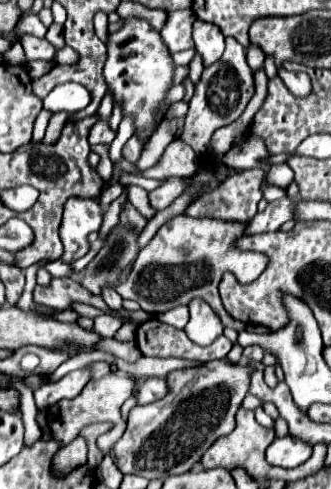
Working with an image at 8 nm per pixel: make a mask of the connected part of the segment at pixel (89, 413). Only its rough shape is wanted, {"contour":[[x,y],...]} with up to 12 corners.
{"contour":[[122,374],[90,382],[48,408],[56,440],[70,444],[84,426],[110,422],[97,438],[109,453],[124,434],[120,406],[134,382]]}

